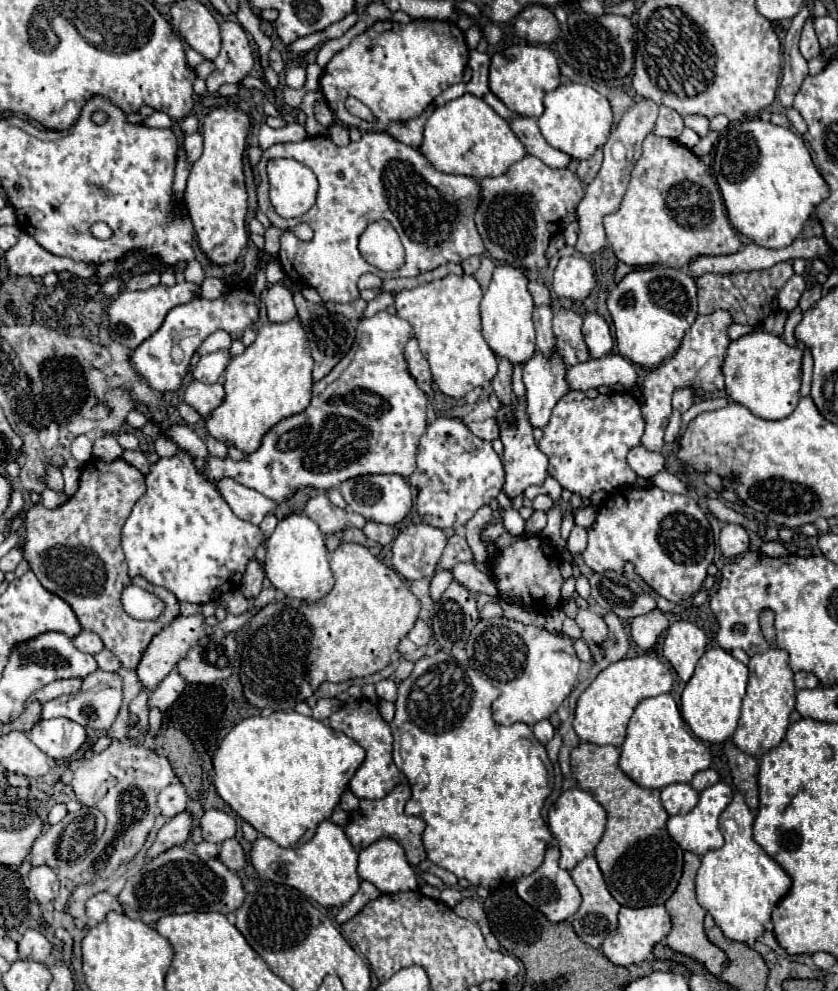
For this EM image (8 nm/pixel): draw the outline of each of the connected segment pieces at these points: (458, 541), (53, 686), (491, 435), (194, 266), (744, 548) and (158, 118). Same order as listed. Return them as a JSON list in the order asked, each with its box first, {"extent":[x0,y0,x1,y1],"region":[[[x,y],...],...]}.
[{"extent":[438,534,474,570],"region":[[[452,534],[448,538],[448,544],[446,544],[438,564],[444,570],[452,570],[454,564],[458,564],[458,562],[472,562],[472,560],[474,558],[472,558],[472,552],[470,552],[470,548],[466,544],[466,538],[462,534]]]},{"extent":[32,678,82,702],"region":[[[70,678],[70,680],[54,680],[50,682],[48,686],[44,686],[42,690],[34,692],[32,694],[32,700],[38,700],[38,702],[48,702],[48,700],[54,700],[58,696],[64,696],[64,694],[76,694],[82,686],[82,680],[78,678]]]},{"extent":[466,420,498,440],"region":[[[482,420],[482,422],[468,422],[466,424],[470,428],[470,432],[482,440],[496,440],[498,438],[498,426],[496,420]]]},{"extent":[184,260,206,286],"region":[[[192,260],[192,262],[188,262],[188,266],[184,270],[184,276],[186,276],[188,282],[200,286],[202,280],[204,280],[204,276],[206,276],[206,272],[204,272],[204,268],[202,268],[202,264],[198,260]]]},{"extent":[720,524,748,558],"region":[[[724,524],[720,532],[720,550],[726,558],[734,558],[738,554],[748,552],[748,534],[740,524]]]},{"extent":[142,112,172,128],"region":[[[154,112],[152,116],[144,118],[144,122],[142,122],[142,124],[150,126],[150,128],[170,128],[172,120],[170,120],[170,118],[168,118],[164,112]]]}]

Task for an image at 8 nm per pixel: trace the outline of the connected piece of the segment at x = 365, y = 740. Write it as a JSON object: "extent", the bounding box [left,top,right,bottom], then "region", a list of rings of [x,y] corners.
{"extent":[328,698,404,800],"region":[[[360,698],[354,704],[346,704],[338,712],[334,712],[328,718],[328,724],[334,730],[356,740],[366,750],[366,760],[362,762],[362,766],[358,768],[358,772],[350,780],[350,790],[358,798],[368,798],[368,800],[384,798],[388,792],[392,792],[392,788],[396,788],[396,784],[400,784],[404,780],[404,774],[392,762],[392,730],[390,730],[390,724],[382,718],[376,704]]]}

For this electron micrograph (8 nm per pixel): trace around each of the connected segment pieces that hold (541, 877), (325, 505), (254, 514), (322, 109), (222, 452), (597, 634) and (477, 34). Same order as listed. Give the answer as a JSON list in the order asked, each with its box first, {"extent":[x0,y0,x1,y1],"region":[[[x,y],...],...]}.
[{"extent":[516,848,580,922],"region":[[[548,848],[542,866],[538,870],[534,870],[530,876],[524,876],[516,882],[518,896],[532,908],[546,914],[546,918],[550,922],[564,922],[566,918],[576,914],[576,908],[580,908],[580,892],[578,892],[576,884],[572,882],[570,874],[558,866],[558,860],[560,860],[560,850]]]},{"extent":[304,492,366,536],"region":[[[324,492],[310,498],[304,512],[318,524],[318,528],[324,536],[332,536],[332,534],[342,532],[352,526],[364,528],[364,524],[366,524],[366,520],[360,514],[334,506]]]},{"extent":[218,478,278,524],"region":[[[230,478],[220,480],[218,488],[220,488],[224,500],[228,502],[228,506],[232,508],[232,512],[238,518],[248,520],[252,524],[260,524],[268,514],[274,514],[278,508],[278,504],[274,500],[268,500],[260,492],[250,490]]]},{"extent":[316,102,334,128],"region":[[[322,102],[322,104],[316,106],[316,120],[318,120],[318,124],[322,124],[324,128],[328,128],[328,126],[334,122],[334,112]]]},{"extent":[202,436,228,458],"region":[[[204,436],[202,438],[204,440],[204,444],[206,444],[206,448],[208,448],[208,452],[212,454],[212,456],[218,456],[218,458],[224,458],[228,452],[228,448],[226,448],[226,444],[224,442],[220,442],[220,440],[216,440],[214,436]]]},{"extent":[576,610,608,646],"region":[[[580,610],[578,616],[576,616],[576,624],[582,630],[584,642],[590,644],[590,646],[602,644],[606,640],[606,636],[608,636],[608,626],[604,624],[602,616],[592,614],[590,610]]]},{"extent":[464,24,482,50],"region":[[[474,24],[474,26],[470,26],[470,28],[464,32],[464,36],[466,36],[468,48],[472,50],[472,48],[478,46],[478,42],[480,42],[480,38],[482,38],[482,28],[480,28],[478,24]]]}]

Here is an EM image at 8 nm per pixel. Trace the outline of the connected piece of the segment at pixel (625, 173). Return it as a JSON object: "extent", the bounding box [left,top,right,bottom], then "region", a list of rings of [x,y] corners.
{"extent":[576,100,658,254],"region":[[[640,100],[636,102],[632,108],[628,108],[622,114],[622,120],[612,128],[608,142],[604,144],[604,162],[602,168],[598,172],[598,176],[588,184],[586,194],[582,198],[582,202],[578,204],[578,224],[580,224],[580,234],[578,234],[578,242],[576,242],[576,252],[580,254],[598,254],[604,250],[606,246],[606,234],[604,234],[604,226],[602,226],[602,218],[606,214],[612,214],[618,210],[618,204],[626,192],[628,180],[630,180],[630,170],[634,164],[634,150],[636,144],[640,140],[644,140],[656,122],[658,116],[658,104],[654,100]]]}

